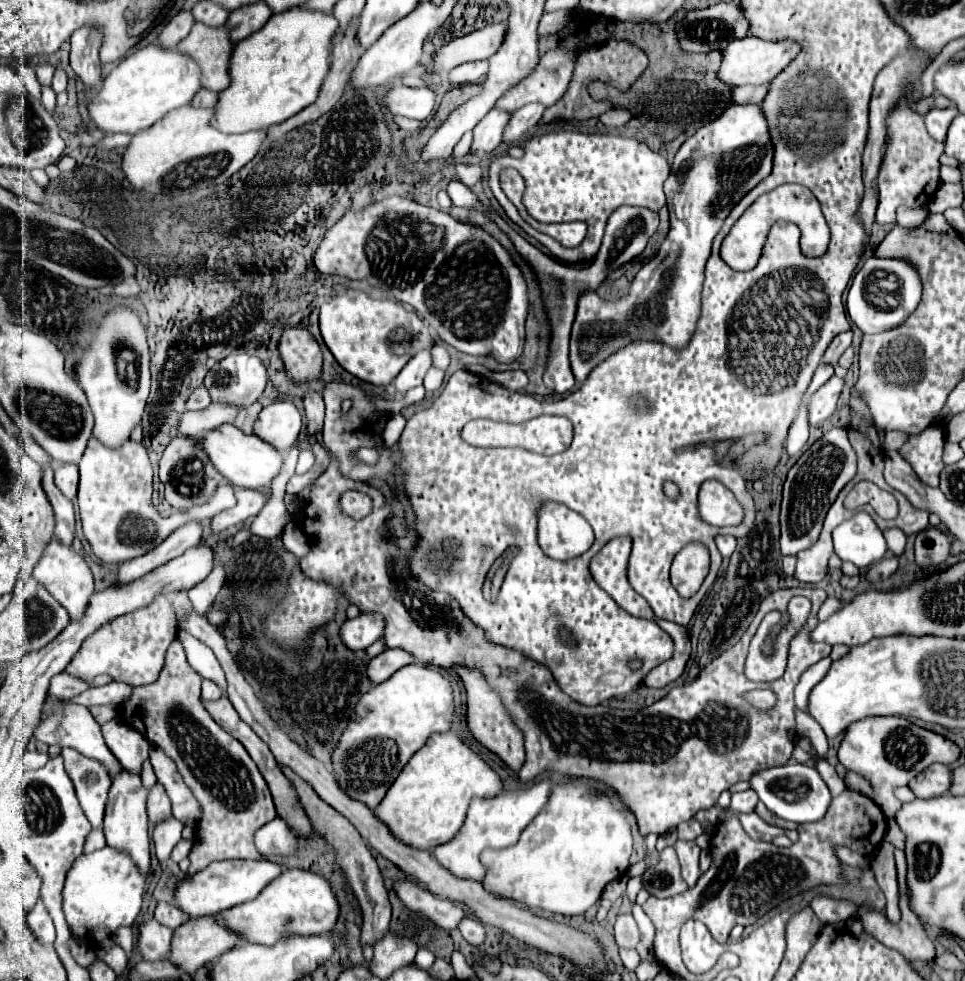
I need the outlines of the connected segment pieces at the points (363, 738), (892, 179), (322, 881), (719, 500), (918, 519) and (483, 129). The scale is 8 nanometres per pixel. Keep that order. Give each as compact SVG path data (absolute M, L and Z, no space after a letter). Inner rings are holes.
M421 662L397 670L389 680L361 696L351 714L349 728L331 756L341 788L349 796L355 796L355 800L363 800L369 808L379 806L403 766L425 740L435 732L447 732L451 728L453 714L453 684L439 670ZM391 740L397 744L397 764L389 762Z
M903 104L887 124L887 142L883 166L879 172L879 206L877 222L889 224L895 222L897 206L927 206L933 200L933 194L939 186L939 156L943 154L943 144L935 144L925 130L923 118L913 114L909 104Z
M291 868L283 872L283 876L275 878L275 882L271 882L257 900L225 910L221 916L231 924L231 928L235 928L235 932L243 932L245 942L275 944L275 940L285 932L323 934L333 930L339 920L339 900L325 876L311 870Z
M707 480L699 490L699 518L711 526L733 526L743 520L743 508L731 490Z
M895 492L893 496L899 500L899 510L901 512L899 512L899 516L895 520L889 520L889 522L883 520L883 518L879 518L879 516L873 516L881 530L897 526L905 534L917 534L917 532L921 532L921 530L925 530L929 526L929 514L925 510L919 510L913 504L909 504L909 500L901 492Z
M493 108L477 124L477 128L473 130L475 140L473 140L473 146L471 146L471 154L479 154L479 152L489 154L489 152L493 152L501 144L501 140L503 140L503 132L505 132L509 120L511 120L509 112Z

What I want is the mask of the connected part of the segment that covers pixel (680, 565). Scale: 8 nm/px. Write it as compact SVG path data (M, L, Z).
M691 542L675 556L670 580L681 597L690 598L703 584L709 572L709 552L701 542Z

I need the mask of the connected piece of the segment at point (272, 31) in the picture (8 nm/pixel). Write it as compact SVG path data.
M295 6L281 14L273 14L261 30L235 44L231 58L231 88L225 88L219 94L219 102L215 104L215 120L211 120L211 124L215 124L215 128L225 134L241 134L281 124L287 118L299 114L303 108L311 106L317 100L323 80L331 68L331 50L339 28L341 26L333 14L319 10L303 10Z

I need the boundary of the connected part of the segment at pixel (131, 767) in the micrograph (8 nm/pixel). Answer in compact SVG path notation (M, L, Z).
M119 718L103 724L101 732L105 736L105 744L121 762L121 766L131 774L141 774L143 762L149 760L151 744L147 744L147 740L143 740L137 732L131 732Z

